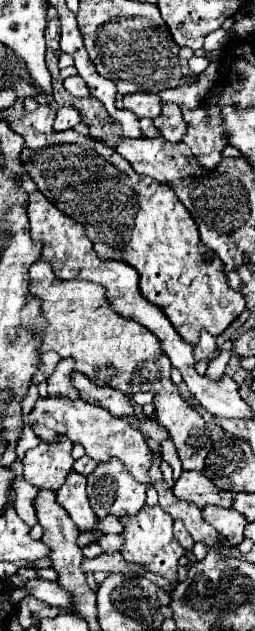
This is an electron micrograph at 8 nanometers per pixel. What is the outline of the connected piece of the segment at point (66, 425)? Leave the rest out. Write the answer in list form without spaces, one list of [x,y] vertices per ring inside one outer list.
[[[63,396],[39,398],[29,412],[29,424],[39,440],[53,442],[57,436],[67,436],[73,444],[81,444],[85,454],[97,462],[107,462],[111,456],[119,458],[137,482],[149,484],[149,446],[143,434],[129,426],[123,418],[113,418],[105,408],[87,404],[85,400],[71,400]]]

